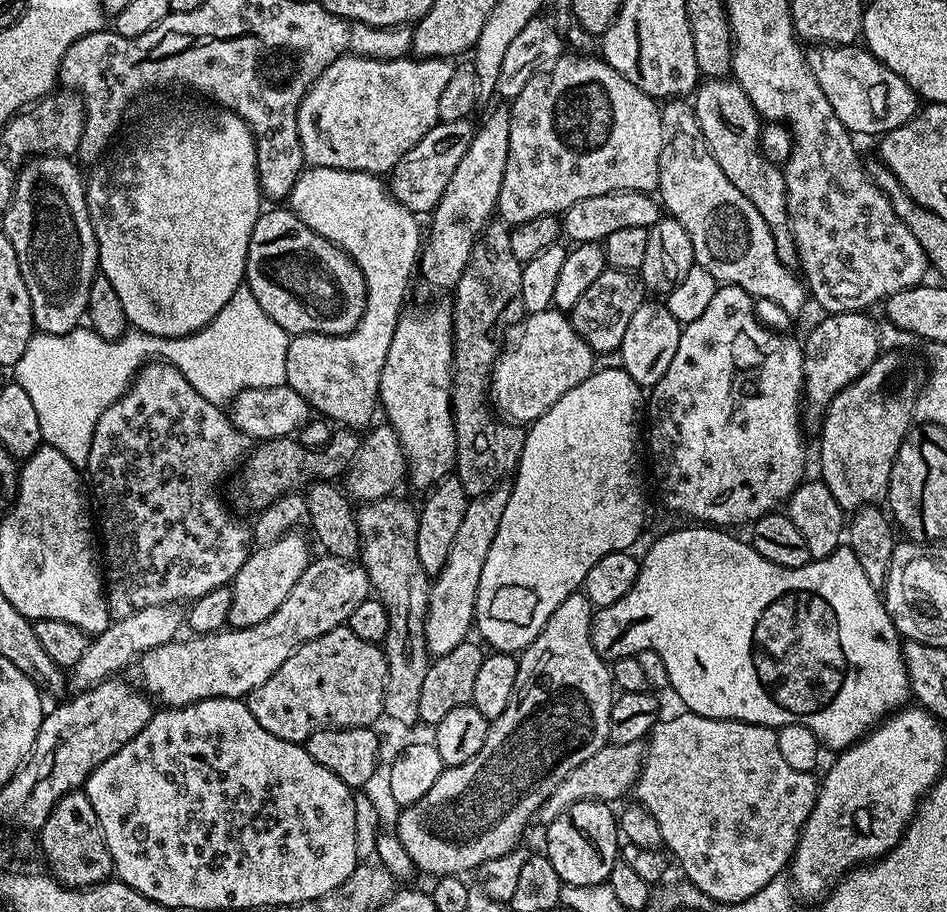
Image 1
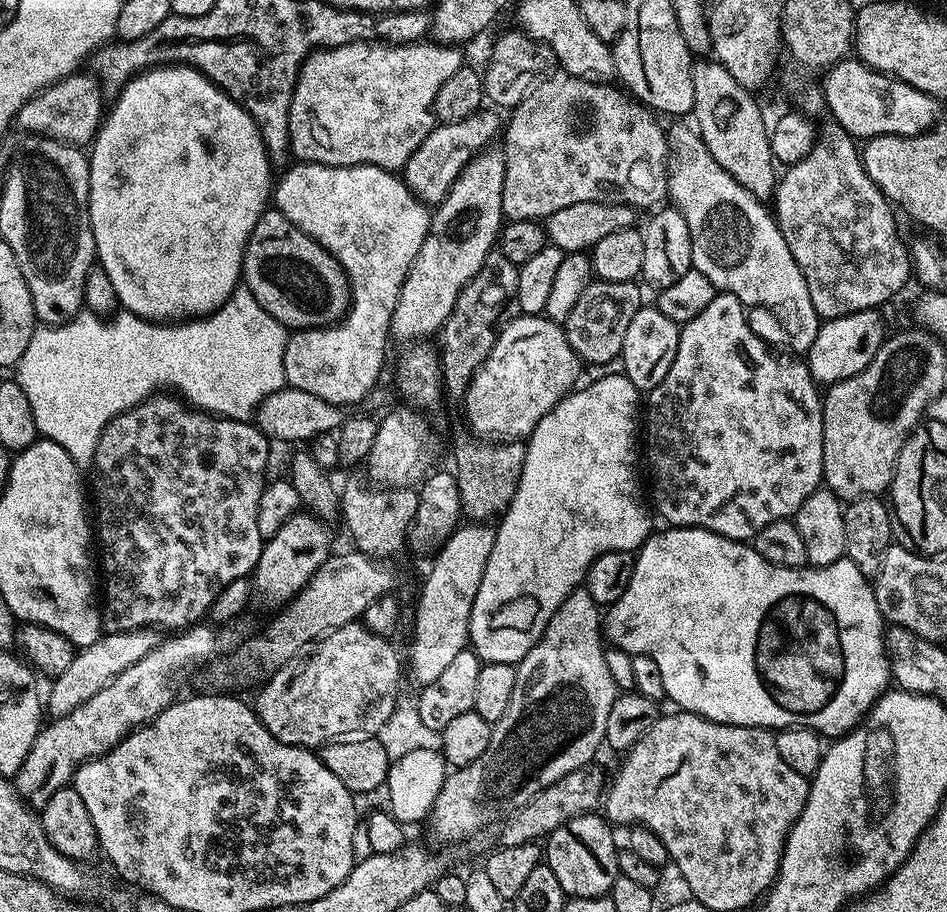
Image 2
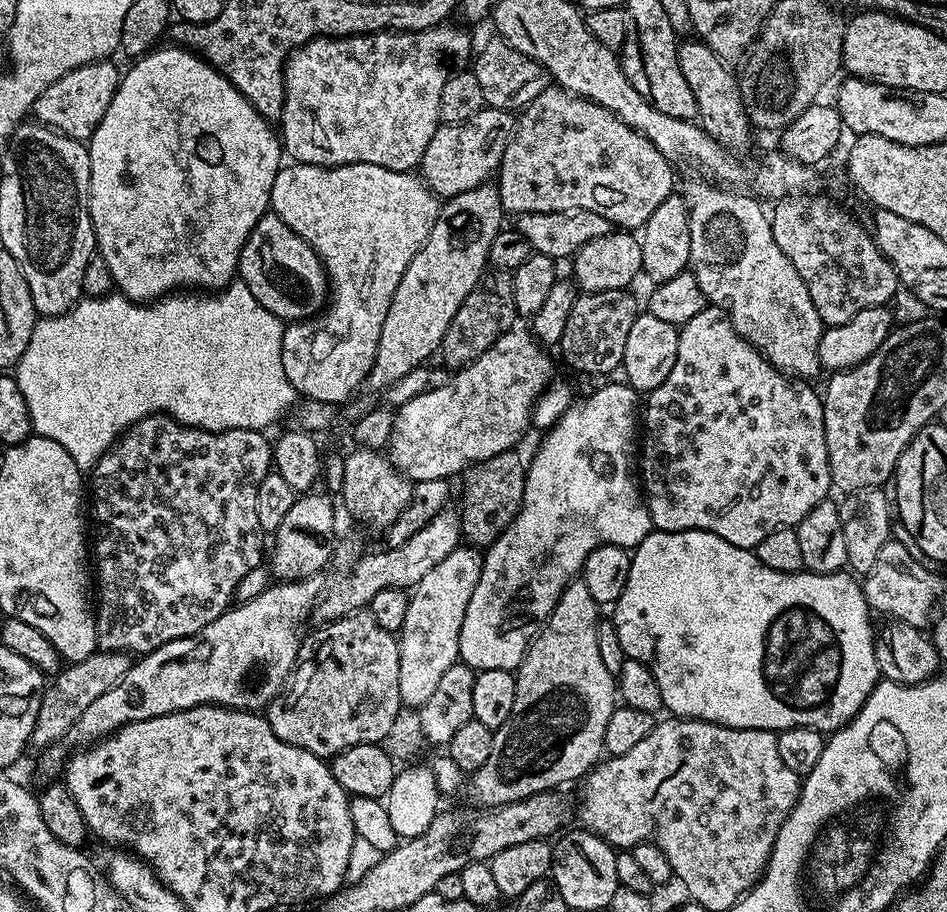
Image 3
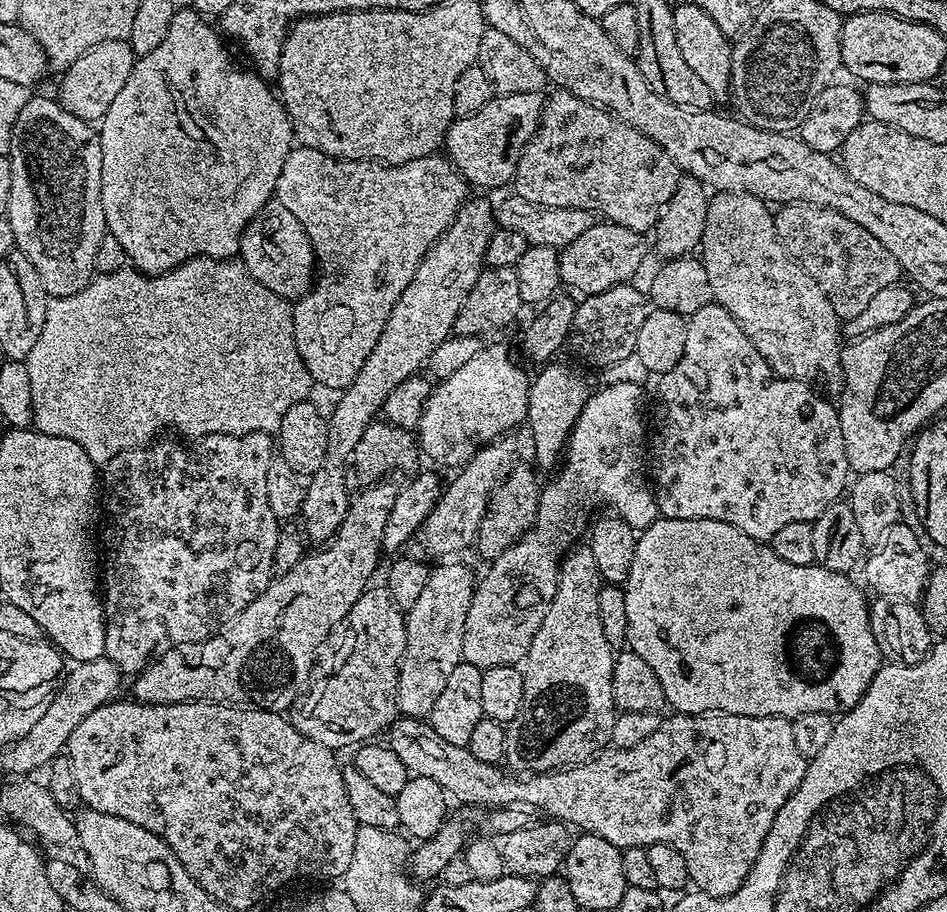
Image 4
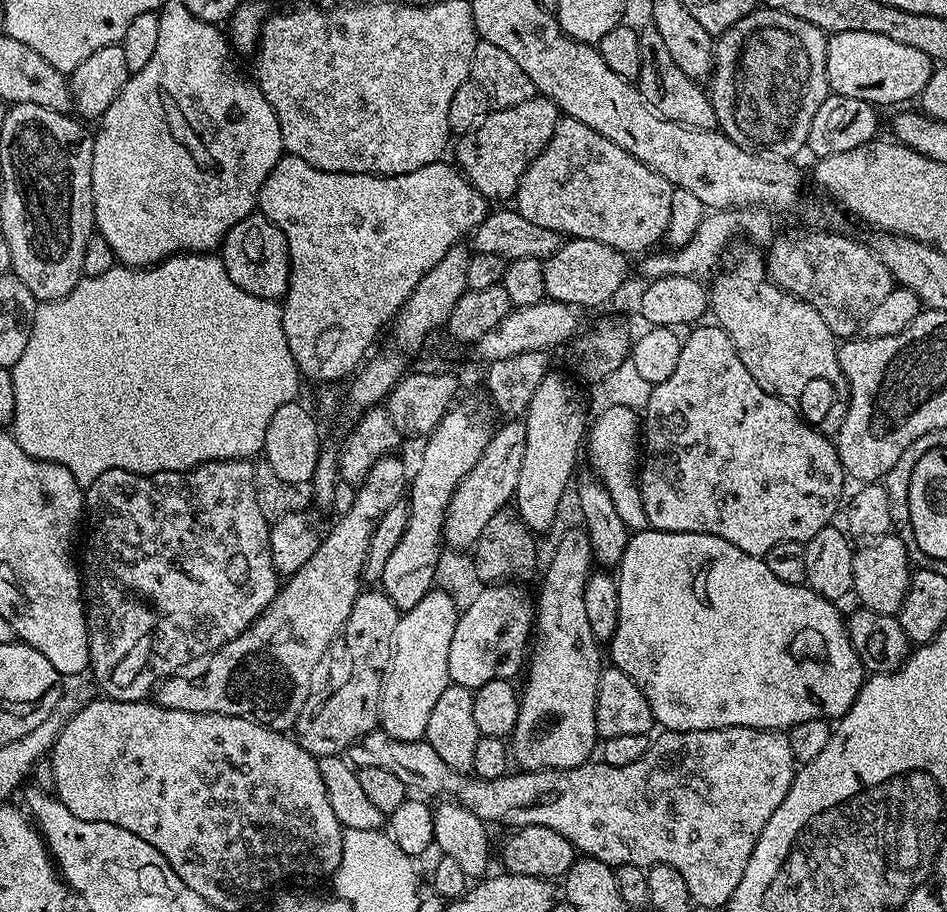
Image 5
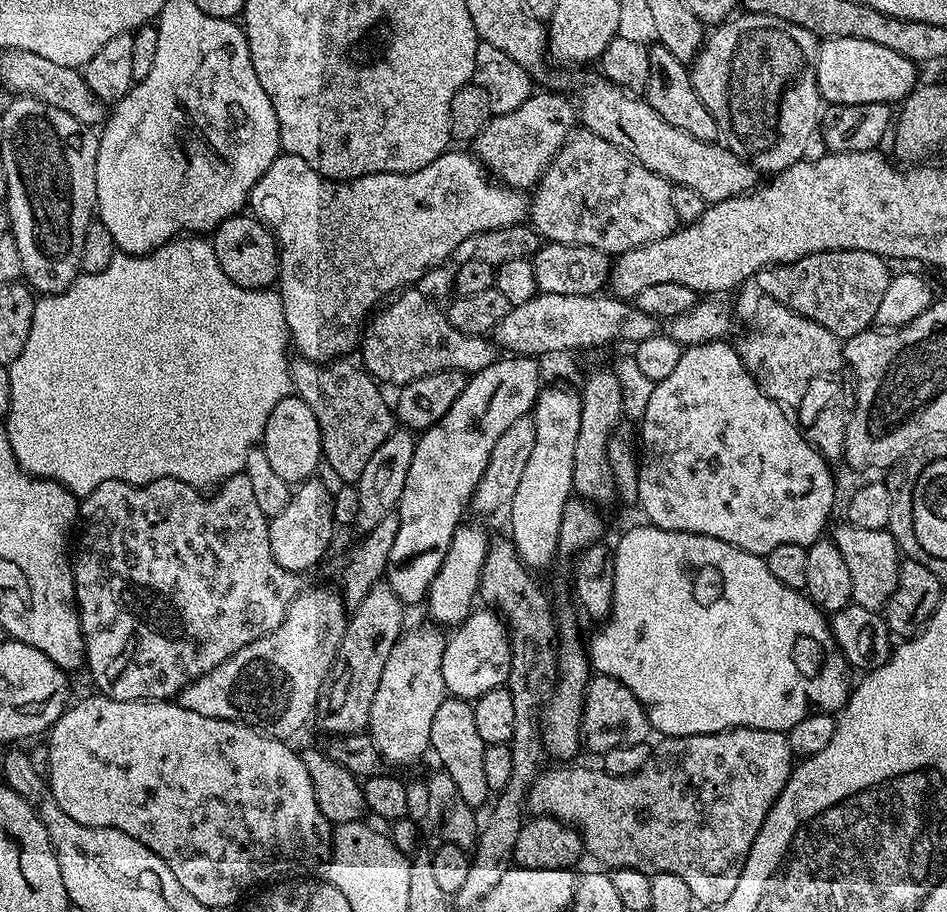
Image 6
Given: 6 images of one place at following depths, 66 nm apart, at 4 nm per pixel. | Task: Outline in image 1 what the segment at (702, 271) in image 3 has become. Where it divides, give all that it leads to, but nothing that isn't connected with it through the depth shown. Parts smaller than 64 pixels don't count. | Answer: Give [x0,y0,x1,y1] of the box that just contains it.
[658,98,806,312]

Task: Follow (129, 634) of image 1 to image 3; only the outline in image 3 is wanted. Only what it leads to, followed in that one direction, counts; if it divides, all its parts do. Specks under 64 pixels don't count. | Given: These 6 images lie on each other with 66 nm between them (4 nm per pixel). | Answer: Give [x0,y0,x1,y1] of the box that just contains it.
[31,650,132,750]

